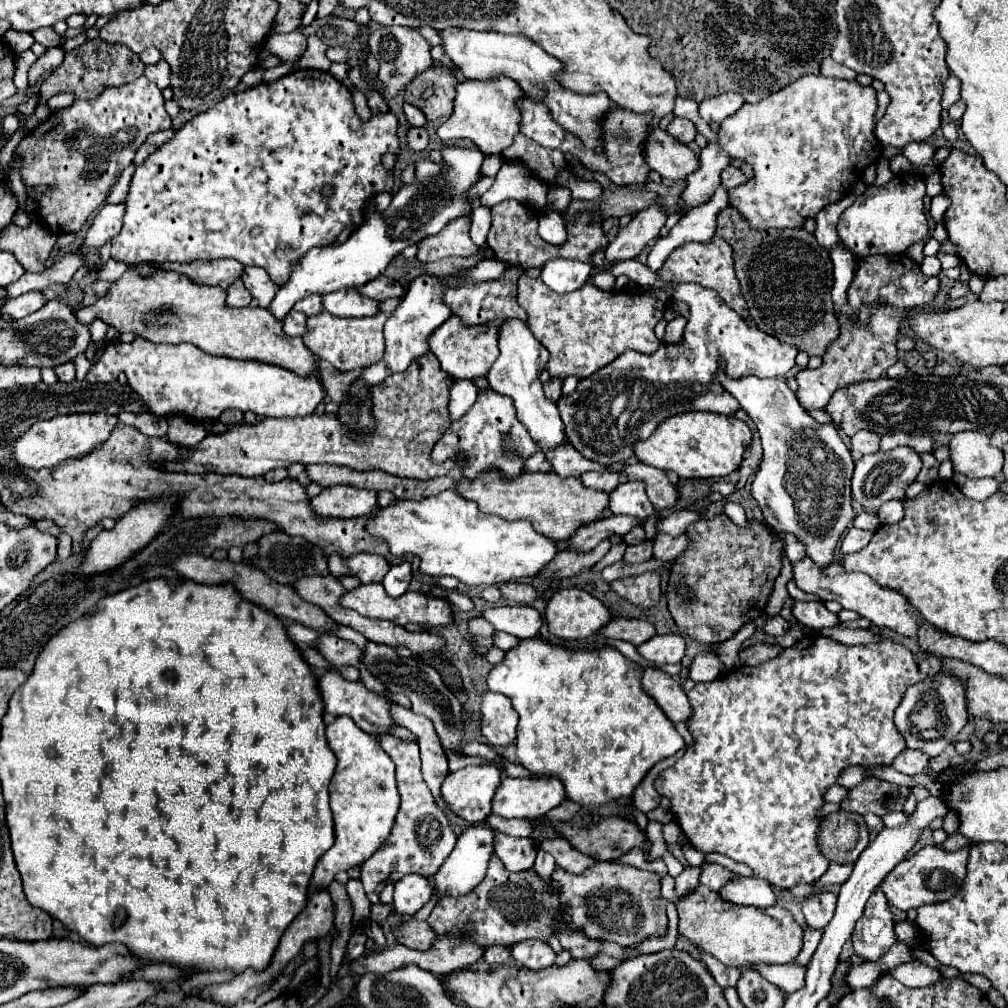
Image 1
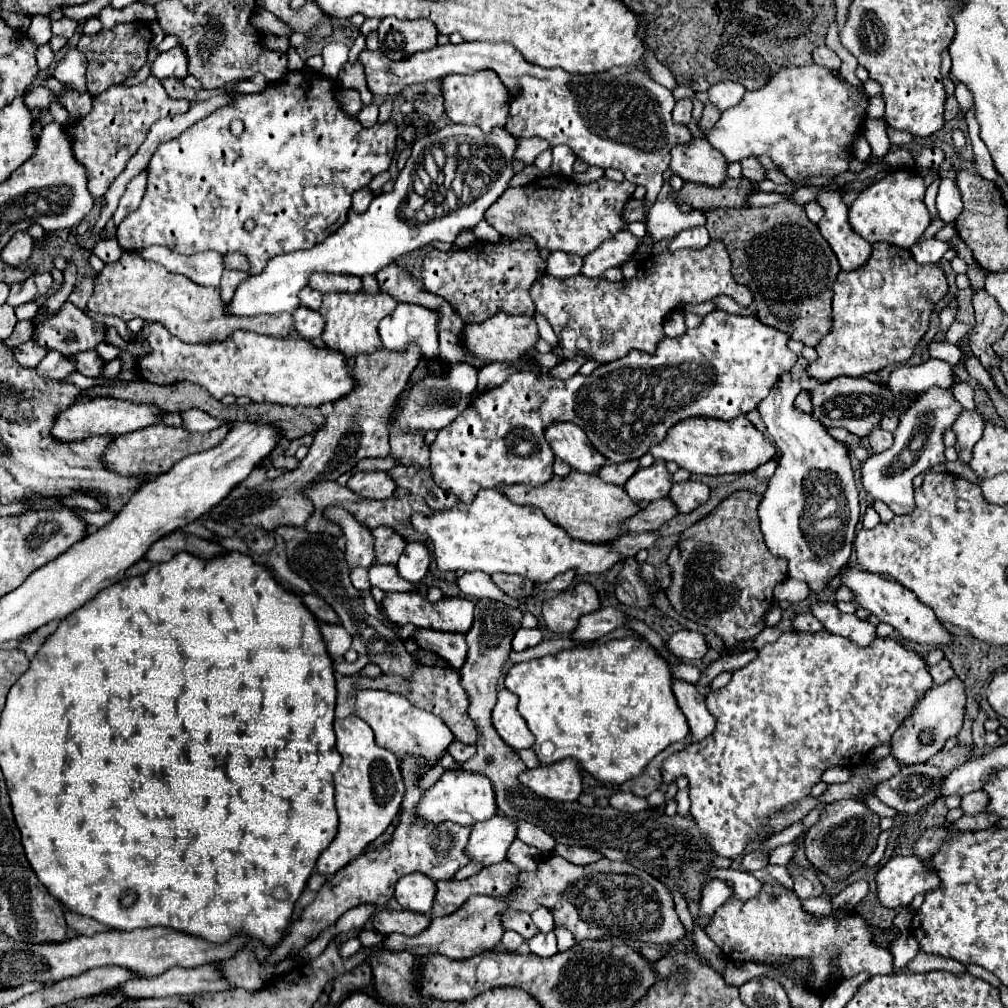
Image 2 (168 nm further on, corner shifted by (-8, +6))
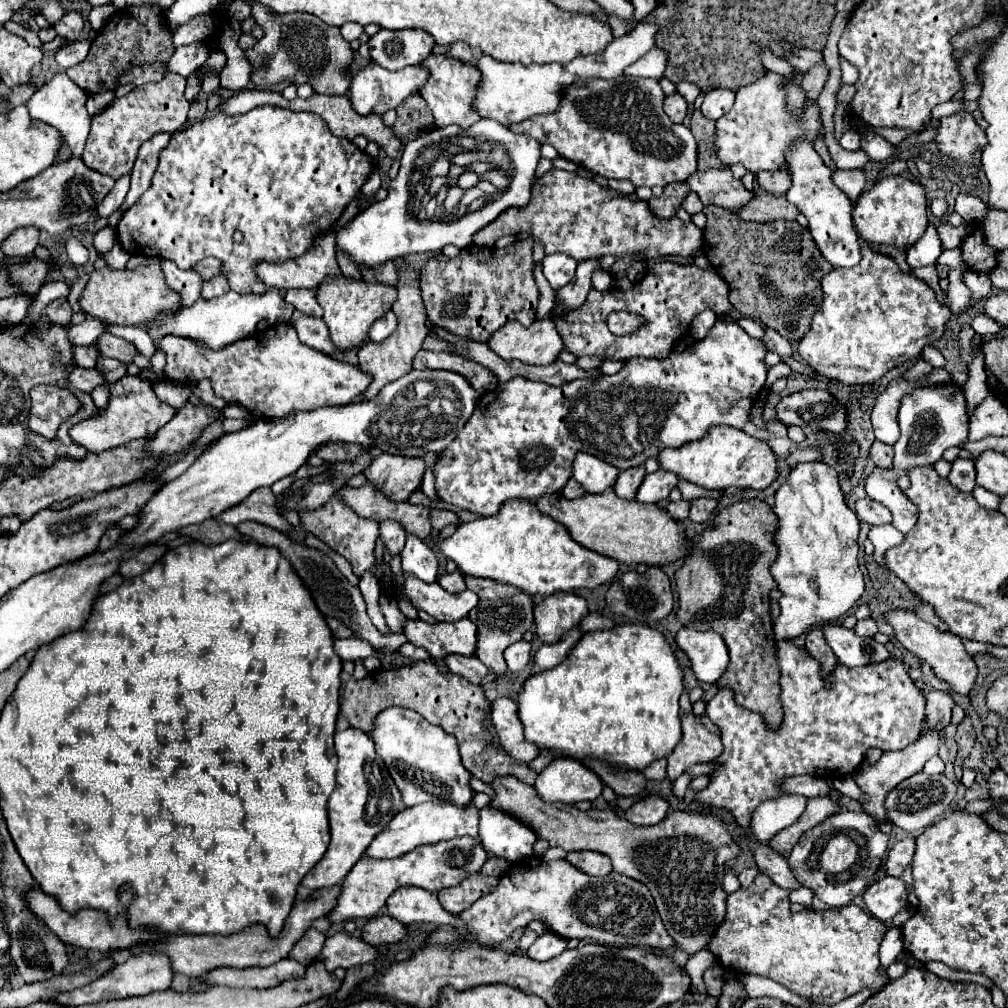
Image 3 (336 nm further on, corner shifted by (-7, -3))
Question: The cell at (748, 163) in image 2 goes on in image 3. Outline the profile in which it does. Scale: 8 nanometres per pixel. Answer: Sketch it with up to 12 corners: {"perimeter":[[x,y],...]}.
{"perimeter":[[780,168],[756,172],[760,188],[770,194],[786,194],[792,180]]}

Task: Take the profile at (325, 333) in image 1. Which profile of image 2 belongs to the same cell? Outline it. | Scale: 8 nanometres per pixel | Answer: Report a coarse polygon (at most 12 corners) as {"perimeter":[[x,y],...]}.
{"perimeter":[[325,293],[323,341],[345,357],[381,345],[389,293]]}

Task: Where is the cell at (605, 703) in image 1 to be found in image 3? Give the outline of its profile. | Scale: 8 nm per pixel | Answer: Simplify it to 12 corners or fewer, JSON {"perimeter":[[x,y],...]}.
{"perimeter":[[644,624],[586,632],[518,694],[538,750],[644,770],[682,670]]}

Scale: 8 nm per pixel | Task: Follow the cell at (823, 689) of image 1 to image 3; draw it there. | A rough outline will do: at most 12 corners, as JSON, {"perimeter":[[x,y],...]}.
{"perimeter":[[776,644],[784,720],[730,688],[706,704],[724,752],[696,794],[750,824],[786,778],[852,774],[920,736],[898,658],[860,668]]}

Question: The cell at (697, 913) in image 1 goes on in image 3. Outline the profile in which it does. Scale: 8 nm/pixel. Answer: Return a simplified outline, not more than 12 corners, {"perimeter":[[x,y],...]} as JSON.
{"perimeter":[[758,874],[708,950],[812,1004],[888,982],[888,928],[854,904],[790,910]]}

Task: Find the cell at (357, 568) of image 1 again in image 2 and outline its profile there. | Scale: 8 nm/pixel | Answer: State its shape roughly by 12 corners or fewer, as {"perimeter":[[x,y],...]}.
{"perimeter":[[385,525],[375,527],[375,561],[397,563],[407,545]]}

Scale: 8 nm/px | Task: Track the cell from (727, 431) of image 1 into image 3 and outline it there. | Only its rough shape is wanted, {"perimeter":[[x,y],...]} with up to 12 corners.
{"perimeter":[[710,428],[658,464],[708,490],[776,478],[764,440]]}

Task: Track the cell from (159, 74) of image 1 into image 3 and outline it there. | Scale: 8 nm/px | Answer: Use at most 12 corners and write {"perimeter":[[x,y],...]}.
{"perimeter":[[200,42],[174,50],[168,72],[188,78],[208,58]]}

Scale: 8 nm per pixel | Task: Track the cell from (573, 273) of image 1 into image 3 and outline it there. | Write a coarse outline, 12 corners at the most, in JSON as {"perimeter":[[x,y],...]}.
{"perimeter":[[548,254],[542,272],[554,290],[566,286],[578,262],[566,254]]}

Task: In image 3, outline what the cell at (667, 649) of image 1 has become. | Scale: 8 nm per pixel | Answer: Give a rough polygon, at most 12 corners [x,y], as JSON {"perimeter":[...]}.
{"perimeter":[[680,628],[676,644],[700,682],[728,666],[716,632]]}

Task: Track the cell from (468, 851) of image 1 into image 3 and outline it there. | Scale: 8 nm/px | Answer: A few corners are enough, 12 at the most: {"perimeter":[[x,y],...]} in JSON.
{"perimeter":[[492,806],[480,810],[478,838],[510,862],[532,856],[536,834]]}

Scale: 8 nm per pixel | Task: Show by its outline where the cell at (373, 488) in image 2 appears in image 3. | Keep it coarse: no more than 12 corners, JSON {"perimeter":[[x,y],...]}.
{"perimeter":[[380,454],[364,470],[388,500],[404,502],[418,490],[422,458]]}

